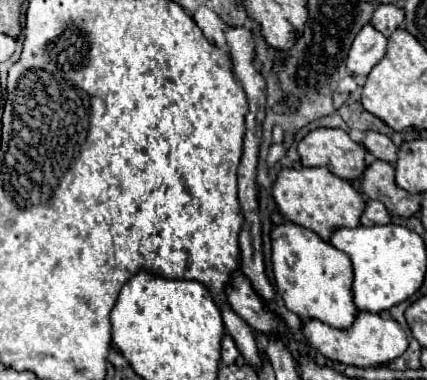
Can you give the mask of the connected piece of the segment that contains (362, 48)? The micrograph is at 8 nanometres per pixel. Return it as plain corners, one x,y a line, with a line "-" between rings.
365,25
349,51
347,57
347,71
353,75
363,75
367,77
369,71
383,59
383,55
387,53
387,37
383,33
379,33
373,25

